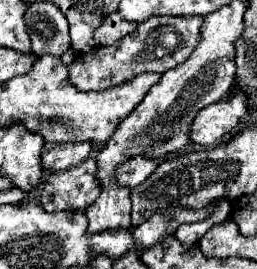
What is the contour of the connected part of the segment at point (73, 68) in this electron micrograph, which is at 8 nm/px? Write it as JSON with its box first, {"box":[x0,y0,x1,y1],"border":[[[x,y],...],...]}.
{"box":[68,16,202,92],"border":[[[160,16],[150,18],[146,22],[138,24],[138,30],[124,36],[112,46],[98,46],[94,52],[78,54],[76,60],[68,66],[70,70],[70,82],[82,90],[82,92],[104,92],[108,88],[120,86],[124,82],[130,82],[138,74],[144,72],[158,72],[164,74],[166,70],[172,70],[180,64],[184,64],[192,50],[200,42],[200,28],[202,28],[202,16]]]}

